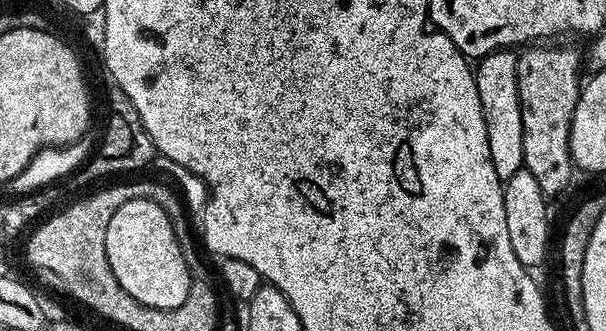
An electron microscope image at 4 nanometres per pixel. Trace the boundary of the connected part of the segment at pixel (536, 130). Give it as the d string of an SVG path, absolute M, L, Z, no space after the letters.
M559 44L528 45L517 60L517 92L525 132L523 164L526 170L533 172L537 184L541 184L541 192L548 196L561 193L571 182L569 132L581 89L580 51L578 54L571 46L555 45Z

